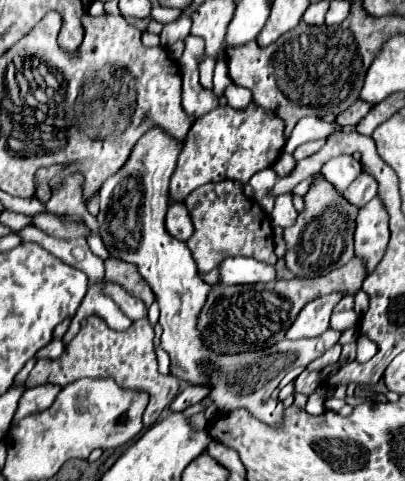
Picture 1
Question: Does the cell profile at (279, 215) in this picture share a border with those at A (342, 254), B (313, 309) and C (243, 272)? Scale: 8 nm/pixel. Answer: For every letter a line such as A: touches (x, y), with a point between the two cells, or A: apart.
A: touches (294, 223)
B: apart
C: apart

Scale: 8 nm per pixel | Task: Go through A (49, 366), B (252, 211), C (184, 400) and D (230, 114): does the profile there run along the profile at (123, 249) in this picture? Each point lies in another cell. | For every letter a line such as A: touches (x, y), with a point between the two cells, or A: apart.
A: touches (177, 377)
B: touches (192, 256)
C: touches (200, 385)
D: touches (175, 170)

